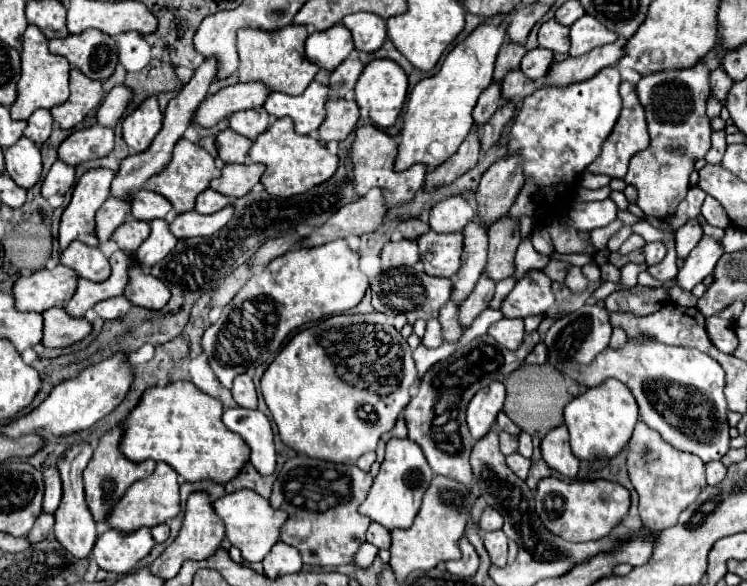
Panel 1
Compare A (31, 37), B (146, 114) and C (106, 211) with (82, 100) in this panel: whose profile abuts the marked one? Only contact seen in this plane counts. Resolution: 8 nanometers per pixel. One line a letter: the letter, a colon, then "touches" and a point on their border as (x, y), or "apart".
A: touches (68, 92)
B: apart
C: apart

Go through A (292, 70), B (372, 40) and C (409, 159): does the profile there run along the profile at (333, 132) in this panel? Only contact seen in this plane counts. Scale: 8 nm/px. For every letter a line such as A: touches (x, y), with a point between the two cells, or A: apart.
A: apart
B: apart
C: apart

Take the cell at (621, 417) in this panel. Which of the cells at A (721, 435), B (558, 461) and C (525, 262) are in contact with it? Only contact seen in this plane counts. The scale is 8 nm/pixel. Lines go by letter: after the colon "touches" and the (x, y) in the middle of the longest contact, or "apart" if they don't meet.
A: touches (625, 386)
B: touches (569, 444)
C: apart

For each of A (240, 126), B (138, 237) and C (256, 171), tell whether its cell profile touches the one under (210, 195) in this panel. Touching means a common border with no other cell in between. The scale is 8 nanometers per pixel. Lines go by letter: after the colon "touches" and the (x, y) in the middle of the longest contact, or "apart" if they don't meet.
A: apart
B: apart
C: touches (220, 193)

